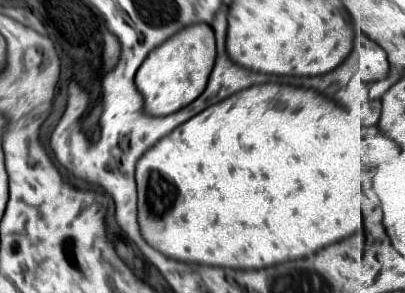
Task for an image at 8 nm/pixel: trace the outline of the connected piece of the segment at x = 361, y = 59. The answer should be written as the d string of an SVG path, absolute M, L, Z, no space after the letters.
M364 32L356 34L354 44L354 56L356 56L356 74L362 82L376 82L388 76L388 60L382 46L378 46L374 40L370 40Z

